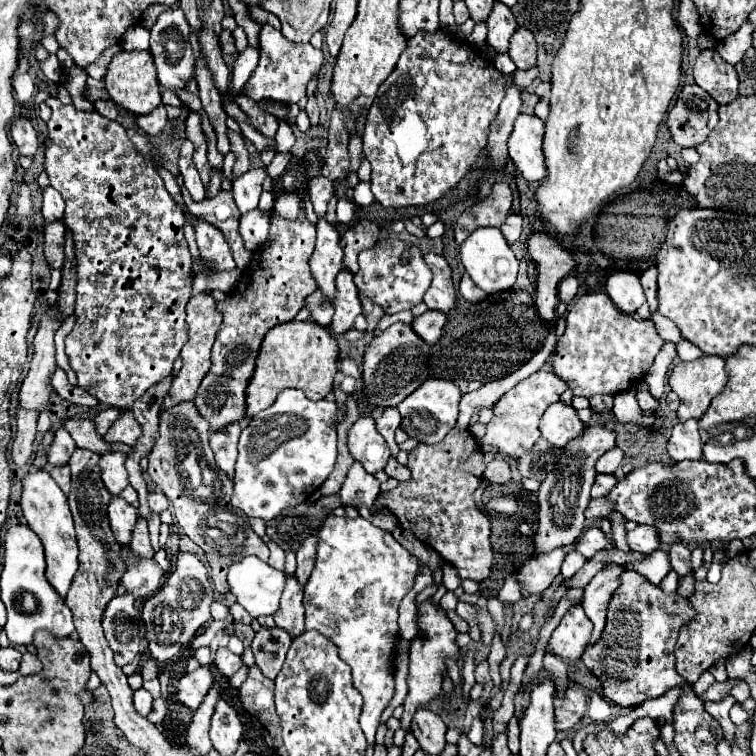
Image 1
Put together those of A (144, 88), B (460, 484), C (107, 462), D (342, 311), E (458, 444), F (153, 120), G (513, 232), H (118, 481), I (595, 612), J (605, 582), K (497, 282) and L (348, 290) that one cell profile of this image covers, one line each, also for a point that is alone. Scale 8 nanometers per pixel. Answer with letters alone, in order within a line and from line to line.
A
B E
C H
D L
F
G
I J
K

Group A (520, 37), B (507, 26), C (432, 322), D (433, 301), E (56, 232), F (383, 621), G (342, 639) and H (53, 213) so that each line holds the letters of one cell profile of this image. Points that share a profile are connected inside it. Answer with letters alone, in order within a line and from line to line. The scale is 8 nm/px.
A
B
C
D
E
F G
H

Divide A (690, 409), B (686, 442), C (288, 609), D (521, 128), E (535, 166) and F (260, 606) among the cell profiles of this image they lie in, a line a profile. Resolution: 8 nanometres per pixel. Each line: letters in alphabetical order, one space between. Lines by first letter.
A
B
C
D E
F

